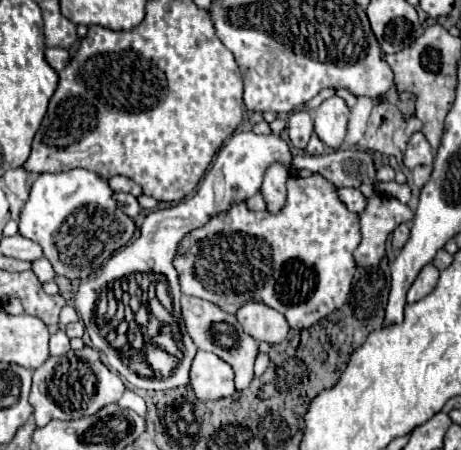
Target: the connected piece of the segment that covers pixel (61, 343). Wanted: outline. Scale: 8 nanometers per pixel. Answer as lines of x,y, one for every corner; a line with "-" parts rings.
63,331
53,333
51,335
51,343
49,343
49,351
51,351
51,355
65,355
67,351
71,351
69,337

